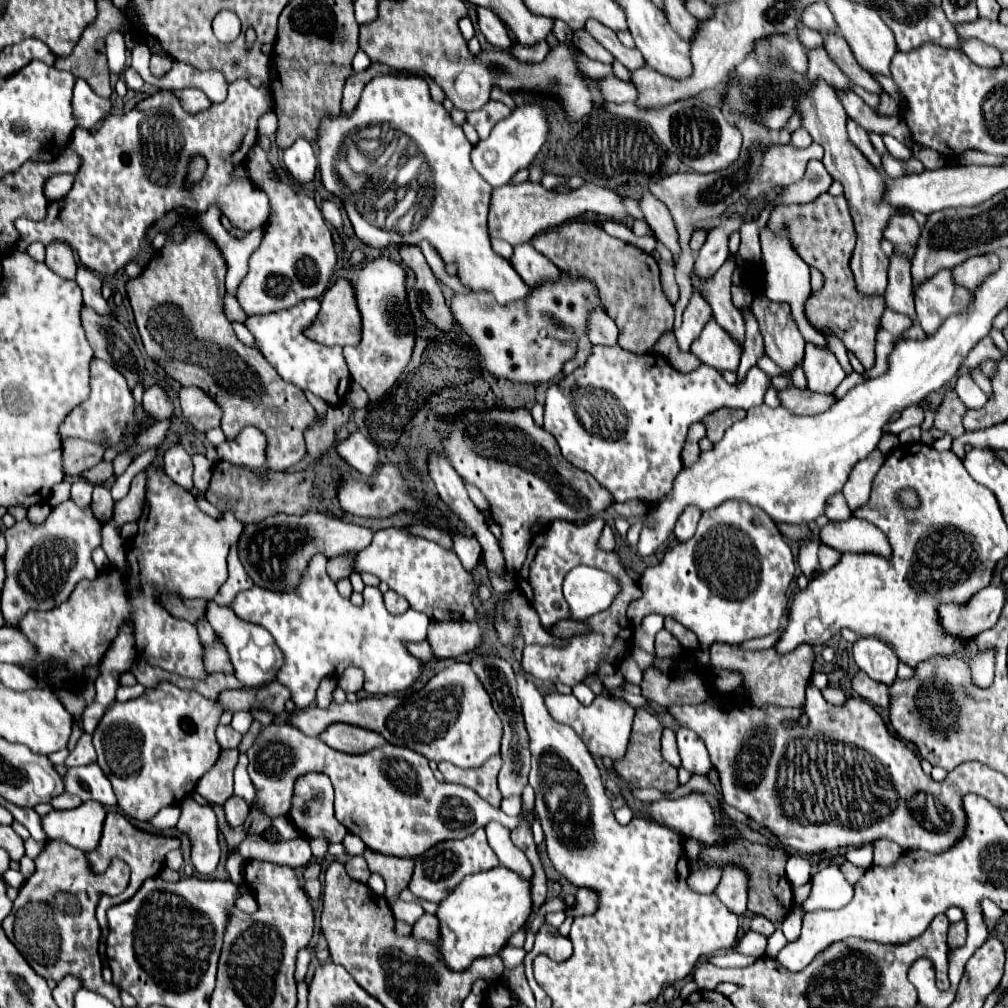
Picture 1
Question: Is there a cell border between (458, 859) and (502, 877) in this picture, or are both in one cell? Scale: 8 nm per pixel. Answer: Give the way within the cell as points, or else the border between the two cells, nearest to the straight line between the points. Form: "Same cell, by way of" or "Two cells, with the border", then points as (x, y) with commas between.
Two cells, with the border (447, 898), (456, 889), (456, 886), (459, 886), (460, 882), (464, 881), (465, 877), (475, 874), (476, 872), (490, 870), (490, 868), (499, 865)

